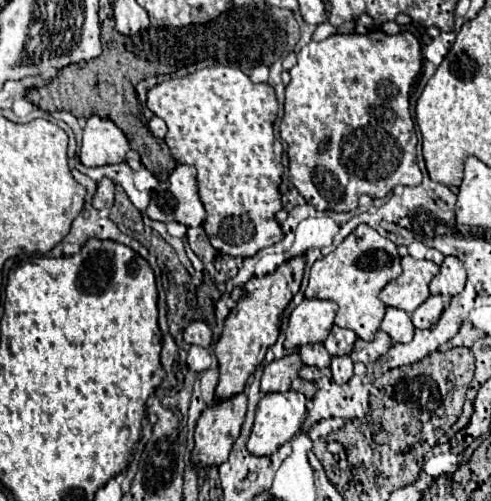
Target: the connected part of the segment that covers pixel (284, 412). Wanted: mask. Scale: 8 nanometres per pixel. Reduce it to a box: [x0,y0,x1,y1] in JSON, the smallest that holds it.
[247,391,305,455]

